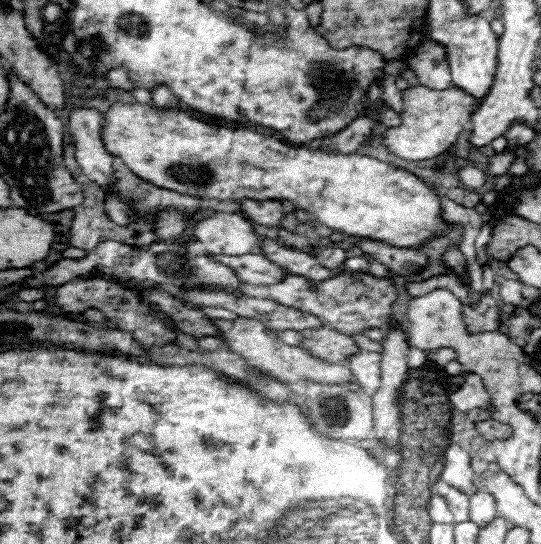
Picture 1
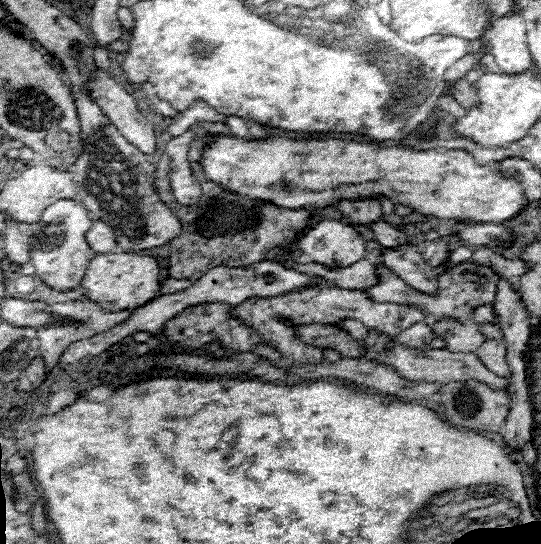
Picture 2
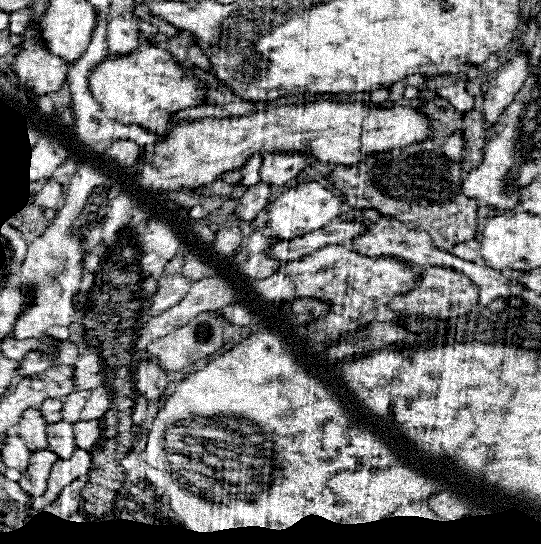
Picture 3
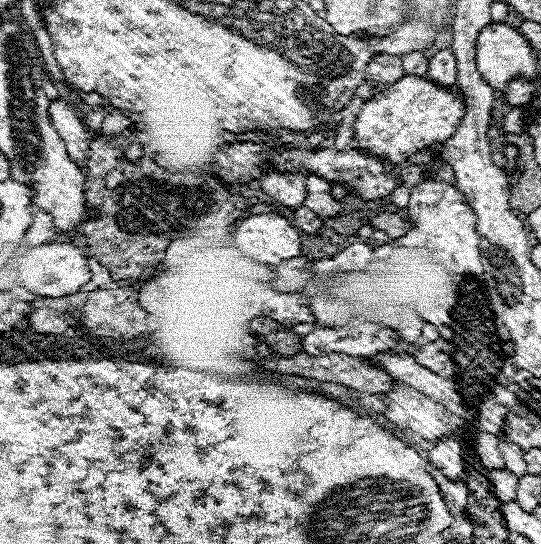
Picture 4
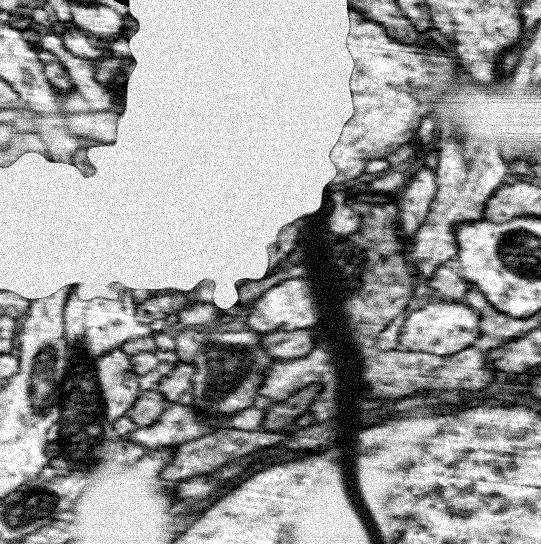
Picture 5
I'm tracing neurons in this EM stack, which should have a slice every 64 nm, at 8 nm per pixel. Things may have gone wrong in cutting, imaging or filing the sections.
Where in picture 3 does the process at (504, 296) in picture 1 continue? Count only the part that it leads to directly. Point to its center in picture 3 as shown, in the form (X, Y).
(52, 195)

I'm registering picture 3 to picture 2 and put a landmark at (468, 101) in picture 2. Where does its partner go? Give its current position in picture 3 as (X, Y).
(168, 70)

